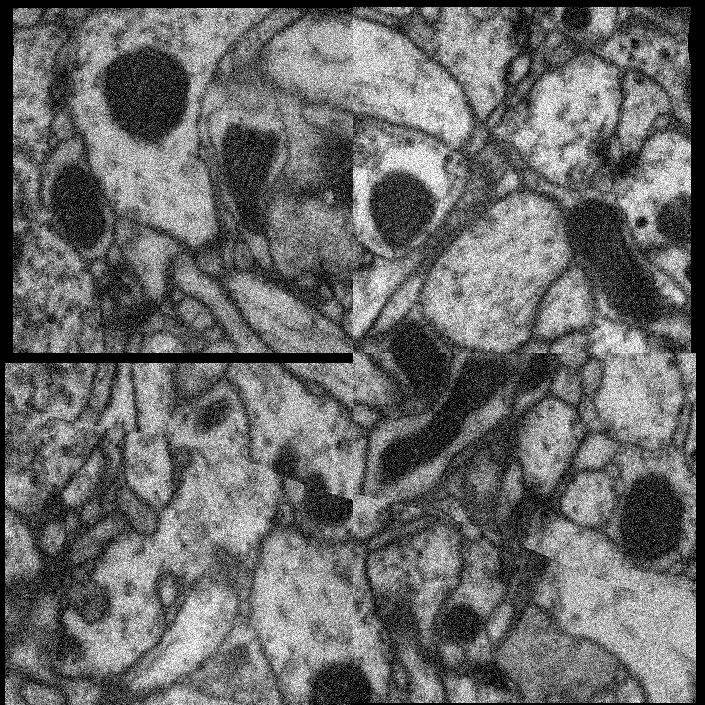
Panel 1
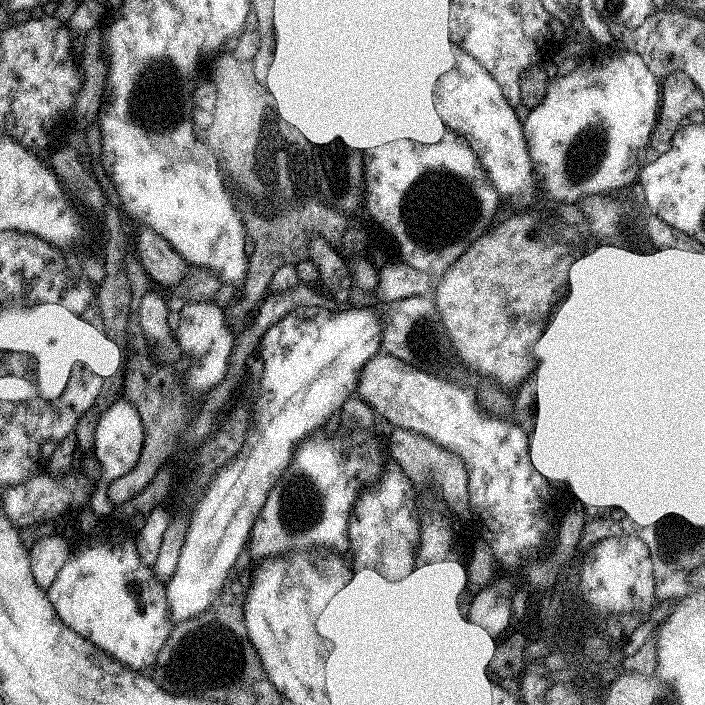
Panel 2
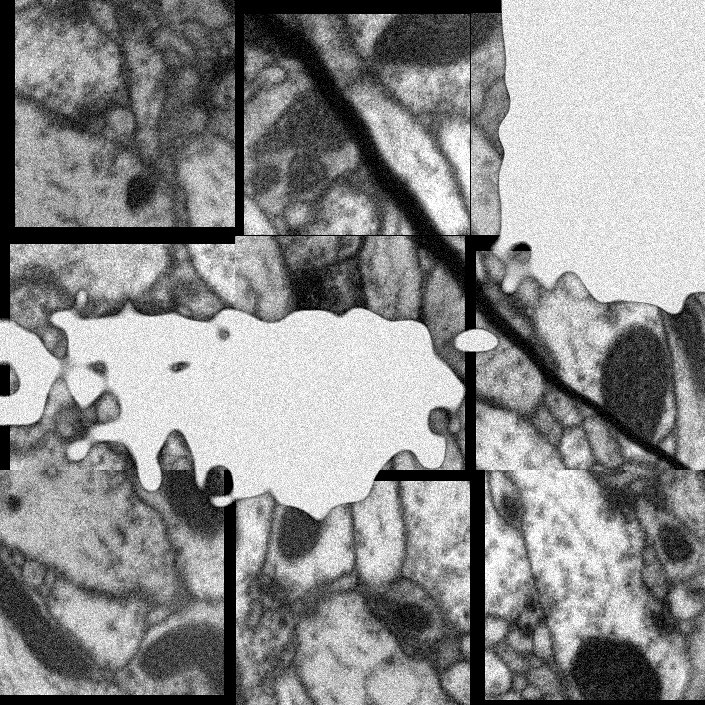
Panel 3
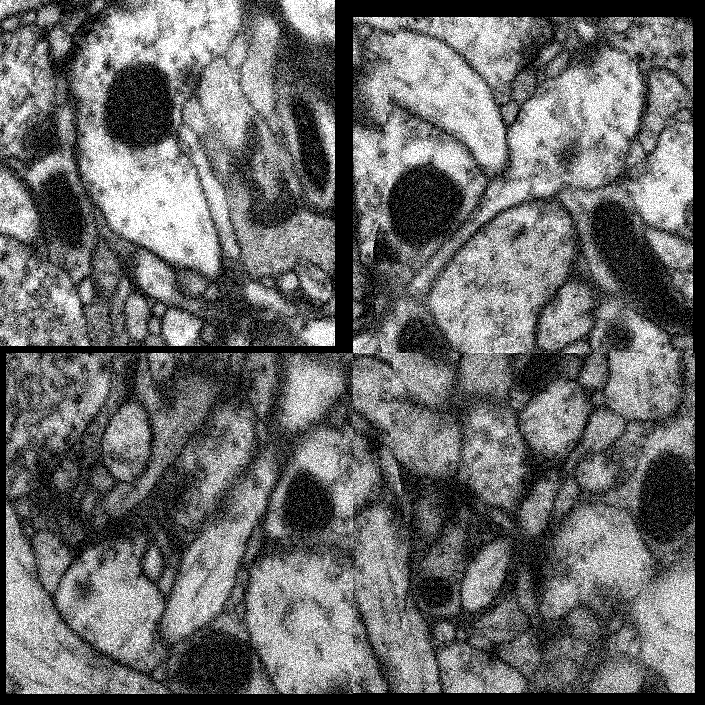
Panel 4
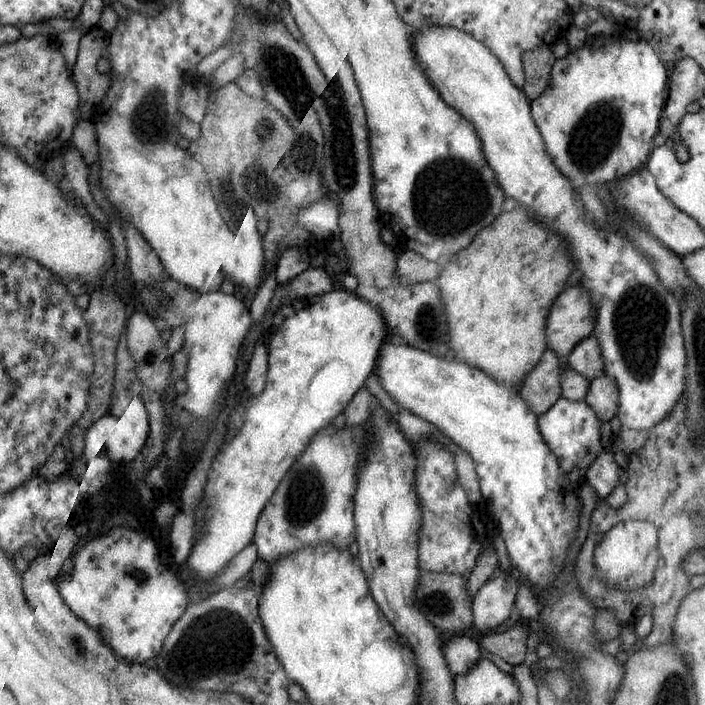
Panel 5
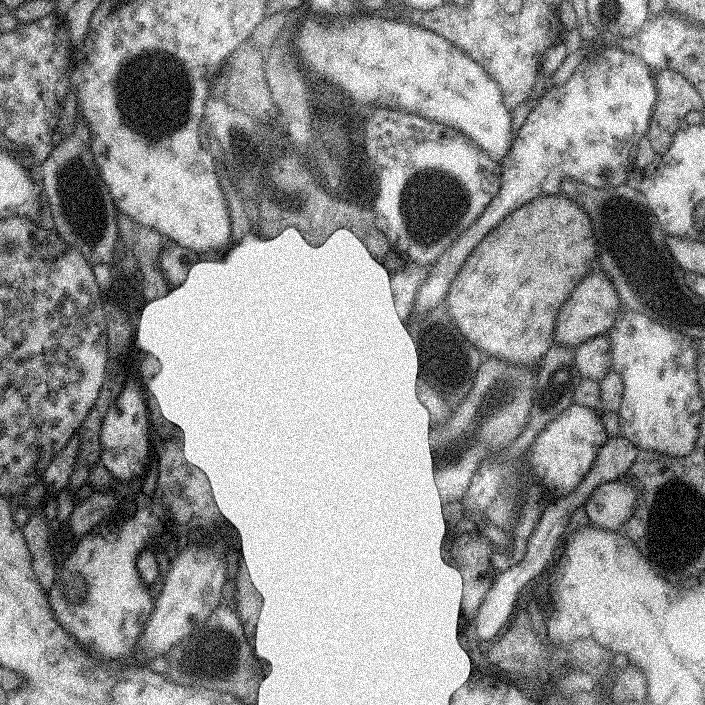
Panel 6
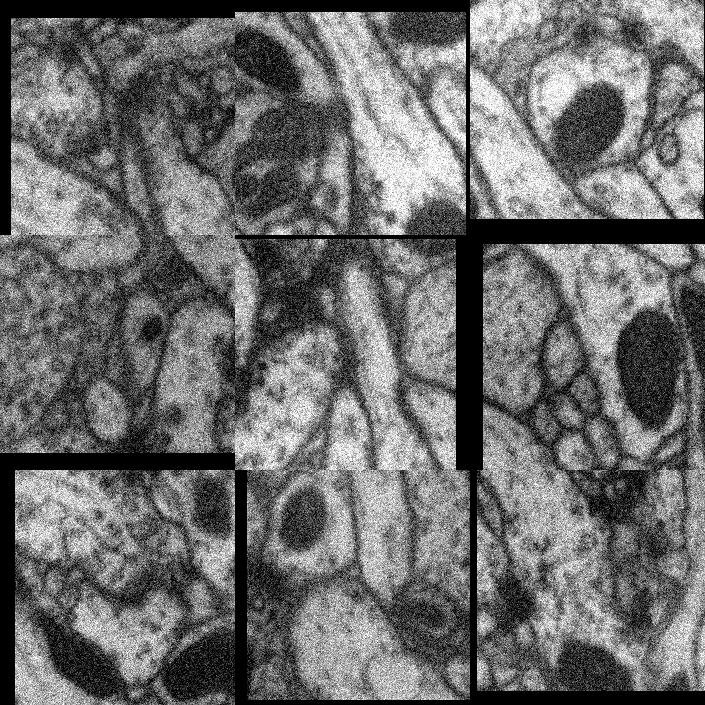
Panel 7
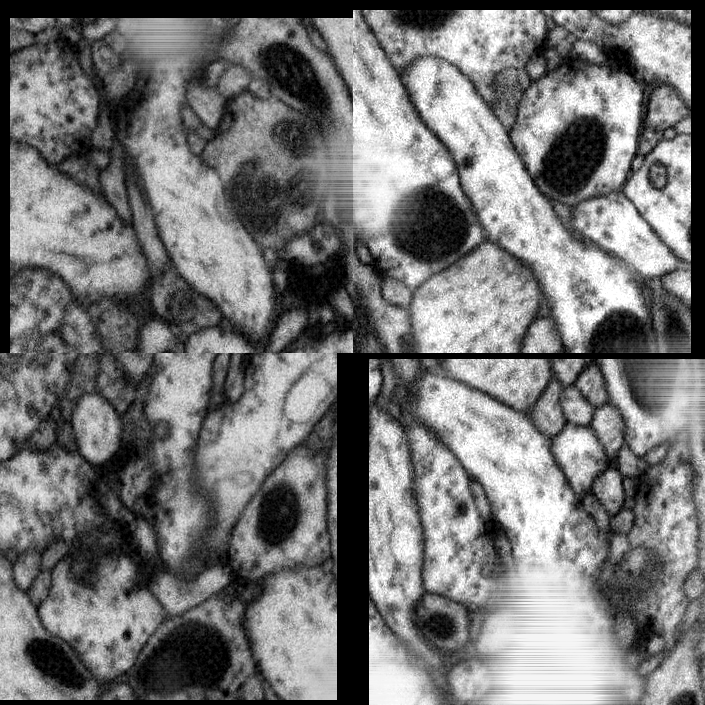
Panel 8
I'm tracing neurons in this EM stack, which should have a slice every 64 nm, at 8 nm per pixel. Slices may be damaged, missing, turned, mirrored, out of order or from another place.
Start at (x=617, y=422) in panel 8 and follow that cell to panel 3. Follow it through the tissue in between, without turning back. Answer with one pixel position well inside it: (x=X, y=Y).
(x=601, y=438)

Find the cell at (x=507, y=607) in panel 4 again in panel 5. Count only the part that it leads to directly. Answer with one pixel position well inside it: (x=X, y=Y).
(x=510, y=649)

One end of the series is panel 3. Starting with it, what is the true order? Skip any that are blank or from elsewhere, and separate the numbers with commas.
3, 7, 8, 5, 2, 4, 6, 1

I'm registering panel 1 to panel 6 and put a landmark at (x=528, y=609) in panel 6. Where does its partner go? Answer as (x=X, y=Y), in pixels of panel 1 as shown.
(x=533, y=611)

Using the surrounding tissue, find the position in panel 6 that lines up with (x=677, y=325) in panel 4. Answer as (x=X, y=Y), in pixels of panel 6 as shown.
(x=689, y=326)

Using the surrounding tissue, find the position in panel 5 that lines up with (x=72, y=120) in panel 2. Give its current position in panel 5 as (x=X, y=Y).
(x=64, y=135)

